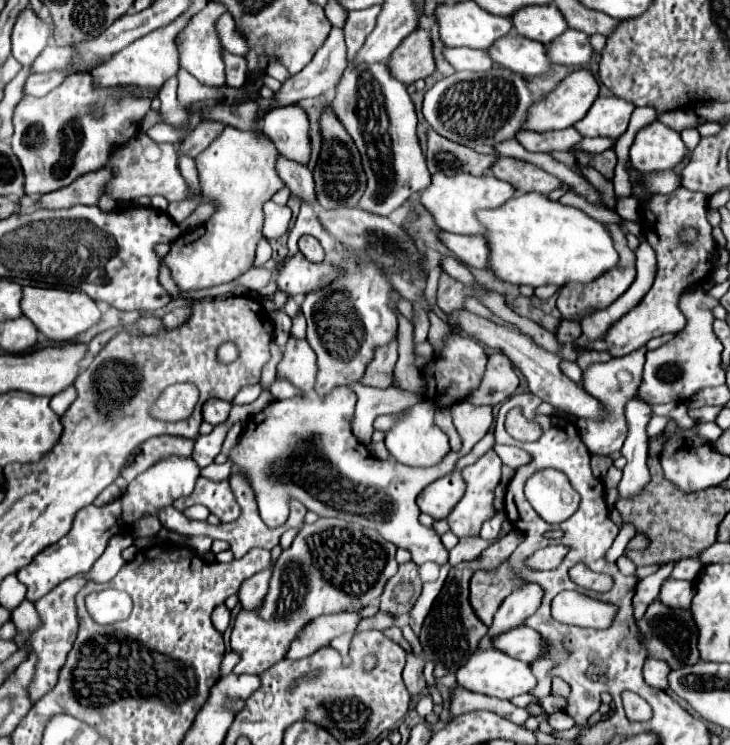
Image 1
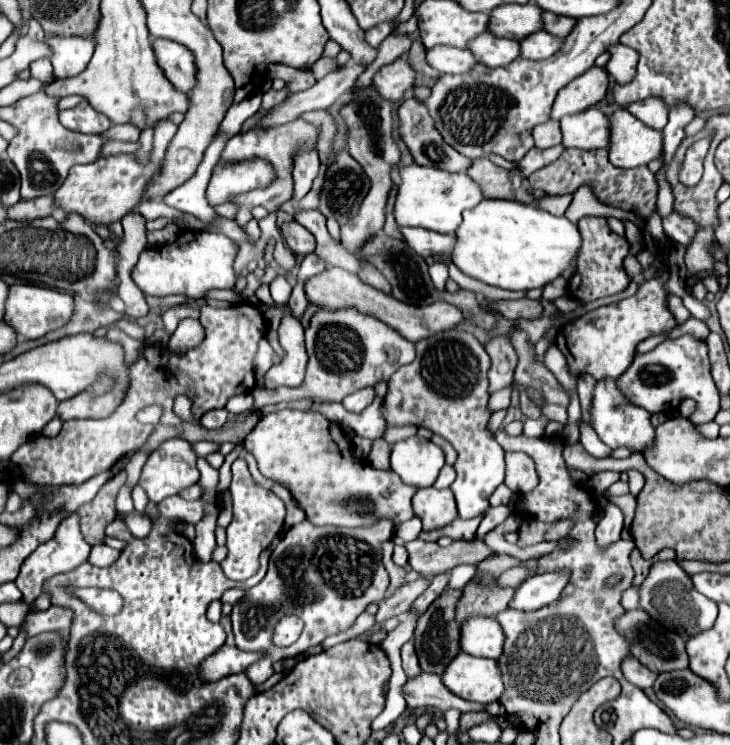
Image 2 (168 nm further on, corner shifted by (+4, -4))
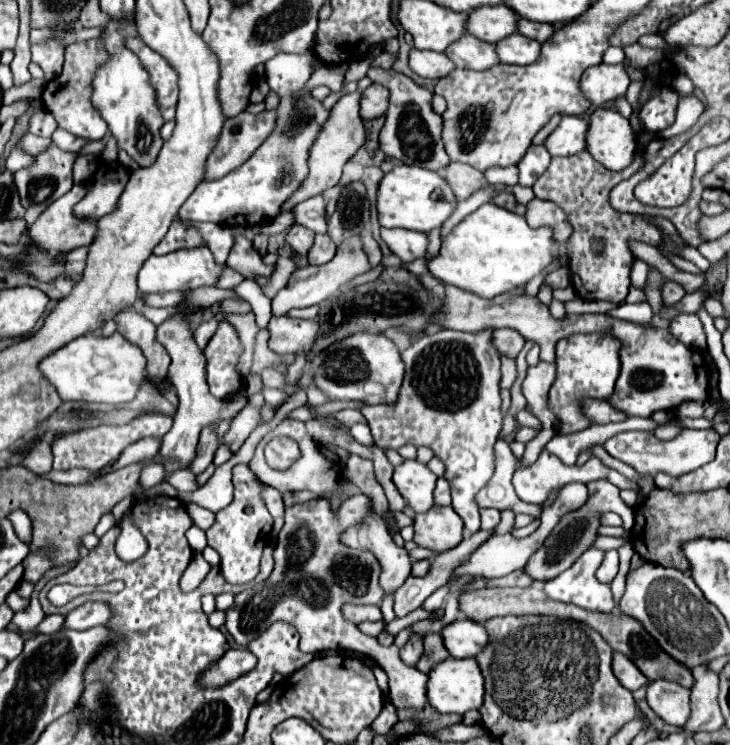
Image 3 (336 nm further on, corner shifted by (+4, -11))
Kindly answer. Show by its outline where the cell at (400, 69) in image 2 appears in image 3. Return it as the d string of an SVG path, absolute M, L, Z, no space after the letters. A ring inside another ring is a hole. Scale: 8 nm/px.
M370 84L362 92L360 116L370 120L386 114L386 110L388 110L388 88L384 88L382 84Z

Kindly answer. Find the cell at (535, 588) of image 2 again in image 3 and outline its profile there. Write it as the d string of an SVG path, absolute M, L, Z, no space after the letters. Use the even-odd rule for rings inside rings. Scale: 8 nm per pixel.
M588 550L560 576L544 582L544 592L548 598L558 602L570 602L584 610L612 612L614 600L608 584L600 584L594 576L596 568L604 558L602 550Z

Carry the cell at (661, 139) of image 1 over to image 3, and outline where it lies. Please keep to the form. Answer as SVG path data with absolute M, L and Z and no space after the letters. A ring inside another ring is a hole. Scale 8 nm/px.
M612 108L592 112L586 150L608 170L628 168L636 158L636 146L636 132L620 112Z

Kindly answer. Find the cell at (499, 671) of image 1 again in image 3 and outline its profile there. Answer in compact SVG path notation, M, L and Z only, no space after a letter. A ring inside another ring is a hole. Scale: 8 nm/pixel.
M448 658L440 664L436 664L436 668L432 668L432 672L428 674L428 698L430 704L442 712L442 714L464 714L468 710L480 710L480 704L484 700L484 676L480 672L480 666L474 658L464 658L464 660L456 660L456 658Z

